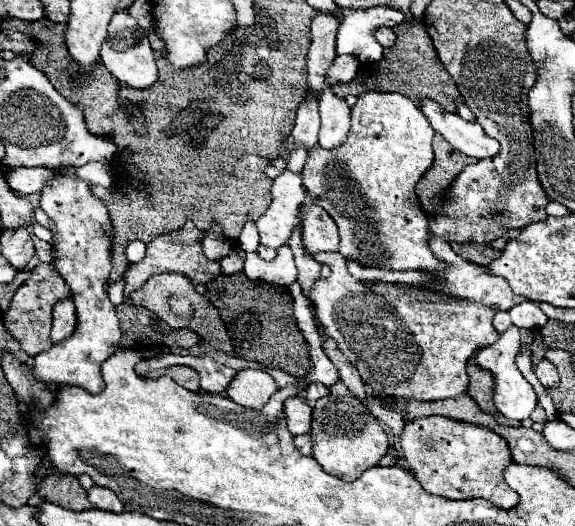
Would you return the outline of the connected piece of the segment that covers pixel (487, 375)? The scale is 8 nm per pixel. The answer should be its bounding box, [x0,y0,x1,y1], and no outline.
[468,355,512,425]

